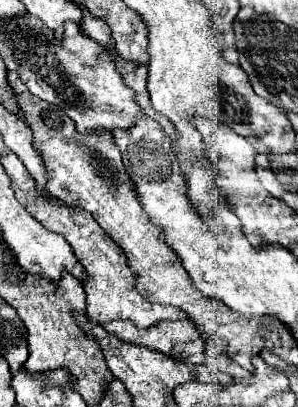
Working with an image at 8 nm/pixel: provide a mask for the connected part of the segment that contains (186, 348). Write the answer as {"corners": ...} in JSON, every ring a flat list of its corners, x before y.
{"corners":[[115,319,103,325,105,331,117,335,121,341,129,341,129,343,137,343,155,351,161,351,173,359,181,359,183,363,193,363,193,365,203,365,207,361,207,351,205,351,205,343,201,339,201,333,197,331,197,327,191,321,161,321,149,329,137,329,131,321,125,319]]}

